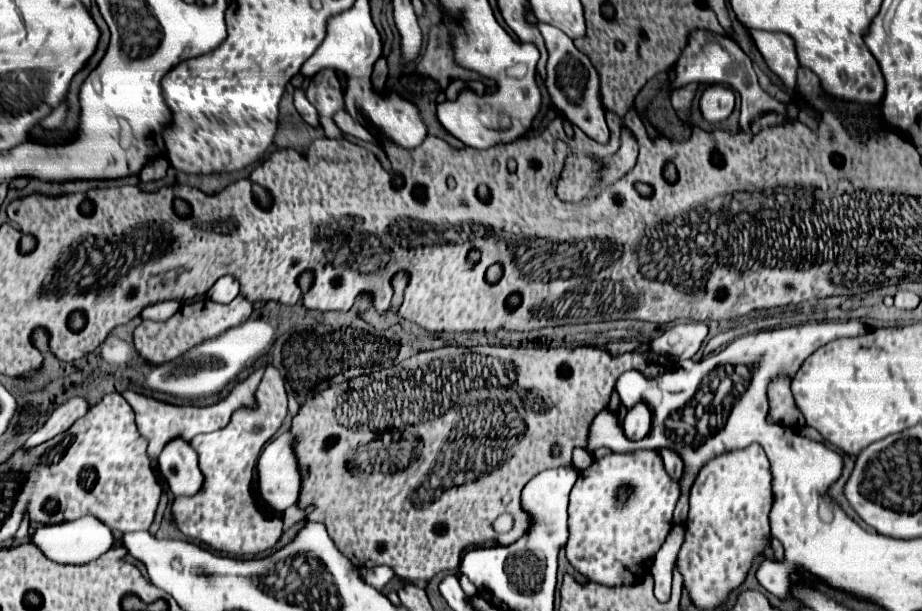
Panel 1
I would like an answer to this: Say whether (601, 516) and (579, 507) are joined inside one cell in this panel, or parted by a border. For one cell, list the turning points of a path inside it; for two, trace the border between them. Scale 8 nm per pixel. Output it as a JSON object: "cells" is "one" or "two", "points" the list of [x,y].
{"cells":"one","points":[[592,505]]}

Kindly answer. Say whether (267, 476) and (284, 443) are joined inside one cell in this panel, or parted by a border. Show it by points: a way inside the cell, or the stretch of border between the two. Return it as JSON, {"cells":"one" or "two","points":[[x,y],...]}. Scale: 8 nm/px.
{"cells":"one","points":[[273,456]]}

